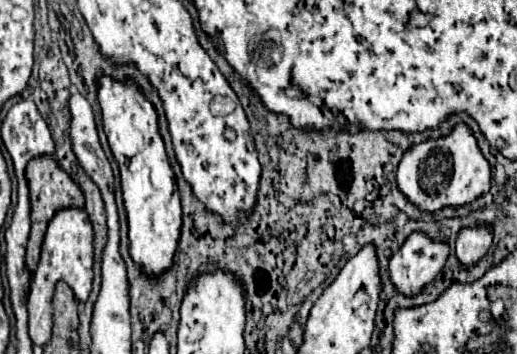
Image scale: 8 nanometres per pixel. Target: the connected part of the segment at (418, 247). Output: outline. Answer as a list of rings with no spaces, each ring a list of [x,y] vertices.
[[[415,230],[389,262],[391,282],[405,296],[417,294],[429,284],[449,258],[449,244],[435,242],[425,232]]]

